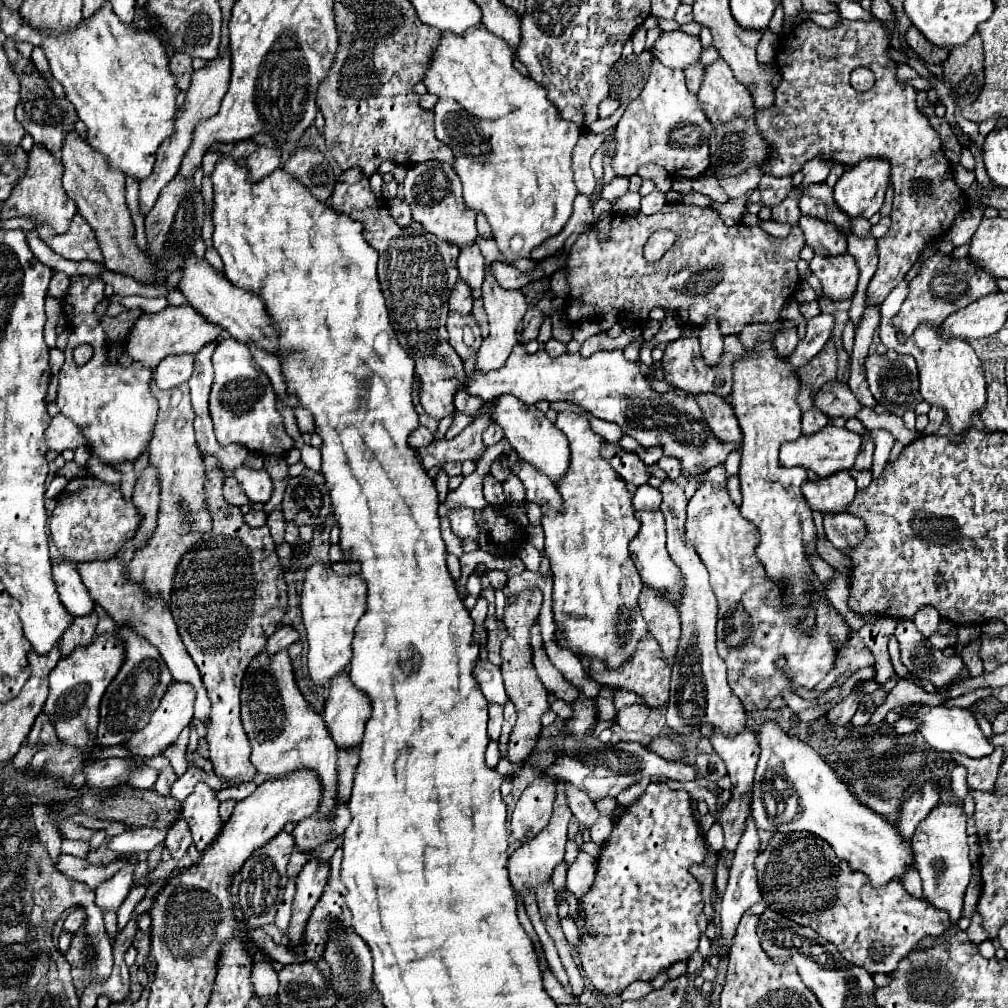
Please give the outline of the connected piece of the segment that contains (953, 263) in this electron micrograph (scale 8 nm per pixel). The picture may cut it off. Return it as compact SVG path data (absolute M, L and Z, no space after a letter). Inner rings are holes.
M935 254L935 256L927 258L921 272L909 282L909 296L901 304L901 310L893 316L891 324L897 332L901 332L905 338L909 338L917 326L927 324L927 322L939 324L949 314L969 306L971 302L979 300L981 296L989 296L995 292L999 292L995 278L989 274L983 274L983 270L979 270L973 262L969 262L969 266L967 266L967 258L953 260L949 254L945 254L945 256Z

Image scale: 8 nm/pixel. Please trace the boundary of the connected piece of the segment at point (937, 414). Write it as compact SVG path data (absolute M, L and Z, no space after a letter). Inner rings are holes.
M931 406L931 410L929 410L929 424L927 424L927 428L925 428L923 434L925 436L935 434L941 424L943 424L943 412L941 410L935 410L935 406Z

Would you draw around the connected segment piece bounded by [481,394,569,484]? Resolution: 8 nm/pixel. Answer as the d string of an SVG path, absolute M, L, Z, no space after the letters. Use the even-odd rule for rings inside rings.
M503 394L497 398L497 404L487 402L481 410L487 410L491 414L491 418L503 428L505 438L511 442L511 446L519 454L519 458L529 462L541 474L545 474L553 484L559 482L559 478L563 478L567 474L567 470L569 470L567 438L555 424L551 424L547 420L547 416L541 410L537 410L537 406L527 406L527 404L519 402L515 396Z

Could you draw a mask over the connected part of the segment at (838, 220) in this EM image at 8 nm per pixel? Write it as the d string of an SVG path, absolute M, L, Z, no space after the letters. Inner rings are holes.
M825 182L813 184L809 190L803 192L801 196L801 214L823 220L823 222L833 222L839 232L845 236L851 234L851 218L847 218L833 200L833 188L827 186Z

